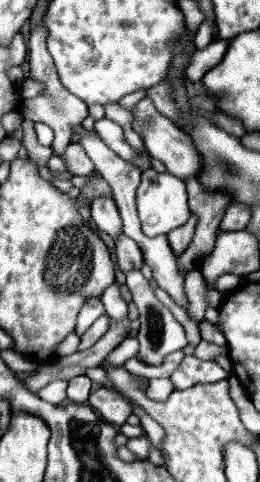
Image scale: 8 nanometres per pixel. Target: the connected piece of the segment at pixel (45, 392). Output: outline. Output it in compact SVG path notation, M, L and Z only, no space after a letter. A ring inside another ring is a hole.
M53 380L39 390L39 398L51 404L63 404L67 400L65 388L67 388L67 380Z

